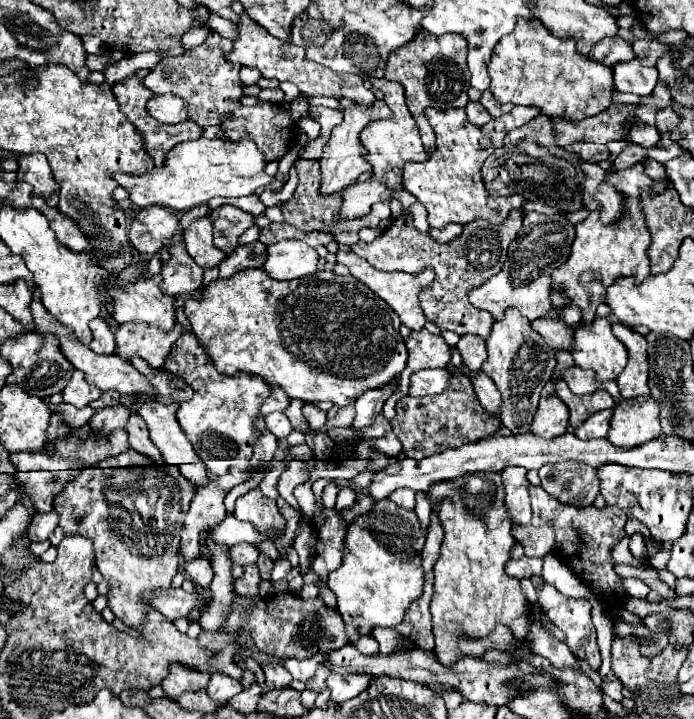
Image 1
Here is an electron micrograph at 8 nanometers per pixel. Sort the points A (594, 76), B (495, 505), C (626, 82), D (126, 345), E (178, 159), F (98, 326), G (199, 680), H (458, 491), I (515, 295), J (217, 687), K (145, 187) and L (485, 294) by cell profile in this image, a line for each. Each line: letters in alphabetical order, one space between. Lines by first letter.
A
B H
C
D
E K
F
G
I L
J

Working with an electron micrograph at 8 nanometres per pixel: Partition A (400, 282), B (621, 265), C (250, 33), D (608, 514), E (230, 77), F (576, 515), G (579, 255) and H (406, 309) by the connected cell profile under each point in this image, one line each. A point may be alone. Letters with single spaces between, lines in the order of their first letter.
A H
B G
C
D F
E

